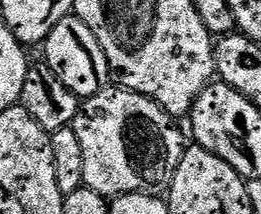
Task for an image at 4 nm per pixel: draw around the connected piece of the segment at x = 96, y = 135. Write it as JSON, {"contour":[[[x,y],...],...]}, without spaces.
{"contour":[[[111,85],[96,93],[79,106],[78,116],[72,124],[80,149],[84,153],[84,184],[96,193],[107,197],[113,195],[162,195],[170,190],[176,177],[182,155],[186,152],[188,139],[182,136],[175,116],[169,115],[156,101],[125,87]]]}

